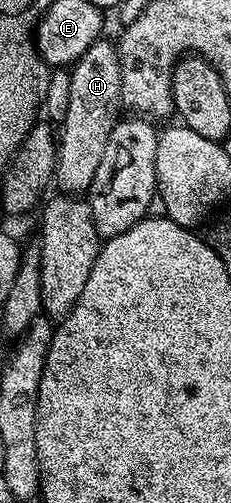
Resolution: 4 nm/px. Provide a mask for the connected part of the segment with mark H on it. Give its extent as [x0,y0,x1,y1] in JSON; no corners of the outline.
[56,38,122,194]

